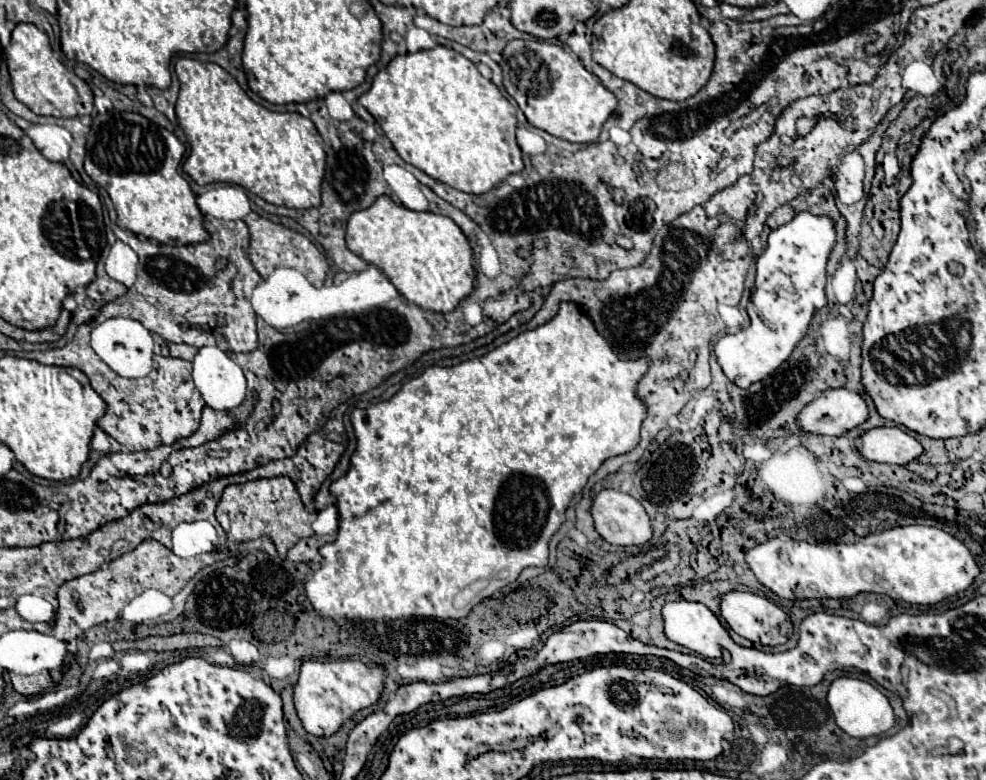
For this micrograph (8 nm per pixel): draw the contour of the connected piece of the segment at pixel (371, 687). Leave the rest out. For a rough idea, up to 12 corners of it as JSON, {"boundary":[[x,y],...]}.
{"boundary":[[306,661],[294,705],[314,737],[378,703],[384,663]]}

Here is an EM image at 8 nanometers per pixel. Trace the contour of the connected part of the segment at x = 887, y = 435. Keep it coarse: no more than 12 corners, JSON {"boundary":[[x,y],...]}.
{"boundary":[[898,427],[862,433],[860,453],[906,465],[924,447]]}

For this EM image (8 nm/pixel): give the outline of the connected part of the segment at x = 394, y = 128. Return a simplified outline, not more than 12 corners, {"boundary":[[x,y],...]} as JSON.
{"boundary":[[450,47],[358,103],[396,153],[474,195],[524,169],[510,101]]}

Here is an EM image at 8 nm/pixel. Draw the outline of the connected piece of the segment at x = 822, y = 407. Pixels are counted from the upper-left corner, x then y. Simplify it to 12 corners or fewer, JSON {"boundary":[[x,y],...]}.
{"boundary":[[828,389],[798,423],[840,437],[868,421],[868,405],[848,389]]}

